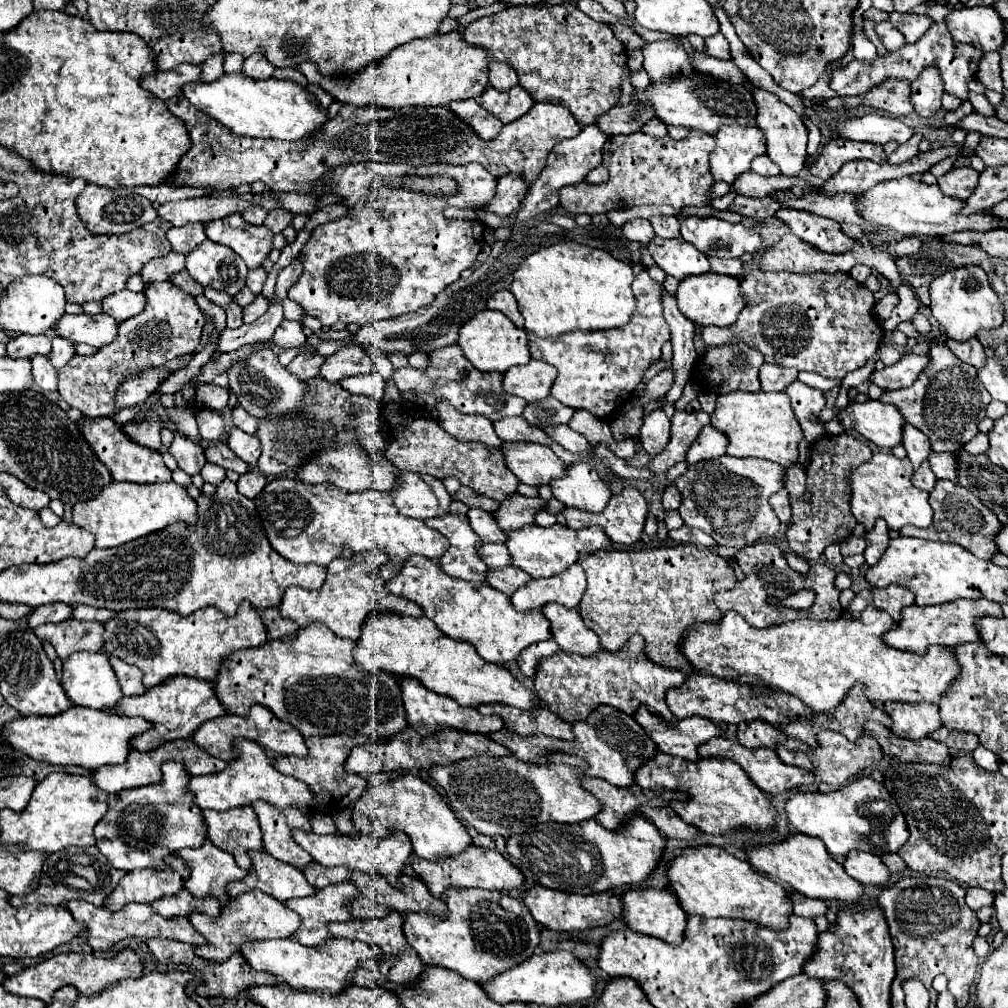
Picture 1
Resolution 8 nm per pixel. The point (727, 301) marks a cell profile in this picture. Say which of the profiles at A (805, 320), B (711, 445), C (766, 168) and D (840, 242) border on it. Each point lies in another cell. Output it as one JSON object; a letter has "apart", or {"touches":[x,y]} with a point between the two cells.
{"A":{"touches":[738,314]},"B":"apart","C":"apart","D":"apart"}

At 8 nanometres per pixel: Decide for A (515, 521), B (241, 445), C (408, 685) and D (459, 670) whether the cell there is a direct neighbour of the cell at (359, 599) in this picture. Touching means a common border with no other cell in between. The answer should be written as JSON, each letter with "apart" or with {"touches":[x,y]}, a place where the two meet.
{"A":"apart","B":"apart","C":"apart","D":{"touches":[387,611]}}

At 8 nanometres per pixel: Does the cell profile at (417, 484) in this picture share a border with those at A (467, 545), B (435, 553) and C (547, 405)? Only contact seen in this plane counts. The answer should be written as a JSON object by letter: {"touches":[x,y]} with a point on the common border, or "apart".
{"A":{"touches":[435,516]},"B":{"touches":[401,513]},"C":"apart"}

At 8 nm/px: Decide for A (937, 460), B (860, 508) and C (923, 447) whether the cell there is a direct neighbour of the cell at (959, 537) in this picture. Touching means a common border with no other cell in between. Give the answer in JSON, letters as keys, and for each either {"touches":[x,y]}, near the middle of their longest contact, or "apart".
{"A":{"touches":[947,479]},"B":{"touches":[931,519]},"C":"apart"}

